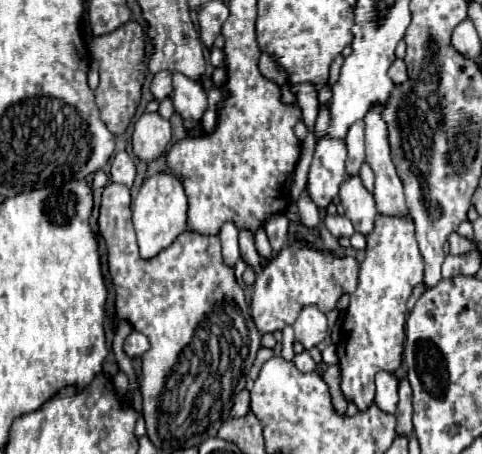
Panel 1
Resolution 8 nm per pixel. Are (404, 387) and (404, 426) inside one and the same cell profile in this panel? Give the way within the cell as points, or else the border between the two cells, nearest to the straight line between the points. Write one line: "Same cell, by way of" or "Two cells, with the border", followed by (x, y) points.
Same cell, by way of (406, 407)

